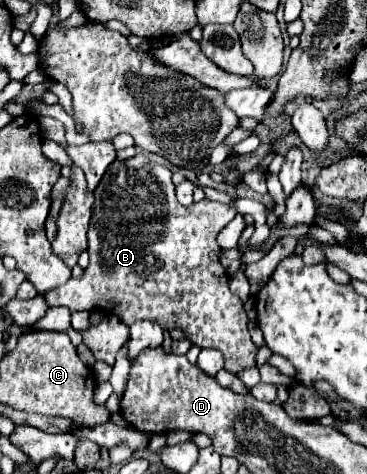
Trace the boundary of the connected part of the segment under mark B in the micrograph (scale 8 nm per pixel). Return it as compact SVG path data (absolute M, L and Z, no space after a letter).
M136 154L130 160L114 160L94 190L96 202L92 208L92 220L88 228L88 254L90 266L80 280L68 280L66 284L44 292L44 300L50 308L66 306L70 312L100 310L104 314L118 316L124 324L132 326L138 320L152 320L164 330L178 328L198 348L216 348L224 354L224 368L238 374L246 366L256 366L258 348L248 334L248 316L244 304L228 288L228 274L218 260L220 246L216 244L218 232L238 214L232 204L220 204L214 200L200 200L194 206L182 206L176 200L170 170L162 164L150 162L144 154Z

